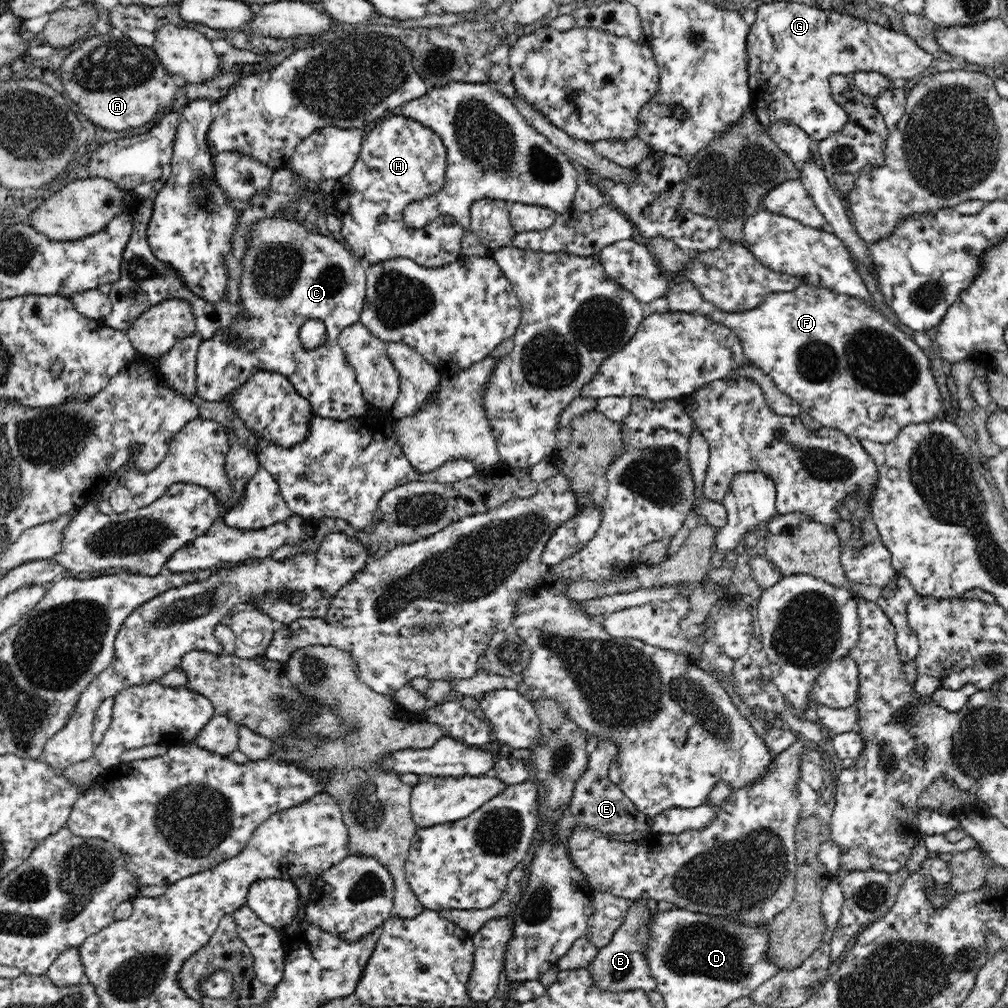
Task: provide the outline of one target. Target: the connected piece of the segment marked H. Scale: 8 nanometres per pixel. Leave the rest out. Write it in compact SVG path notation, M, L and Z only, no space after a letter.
M392 113L372 129L364 138L360 154L354 168L336 179L334 190L328 194L328 200L334 207L333 214L340 217L342 228L340 234L352 252L369 264L384 262L389 258L404 257L426 268L446 266L463 258L461 254L461 238L464 234L460 223L454 218L438 218L430 222L428 228L410 228L403 219L404 208L411 202L422 200L444 188L447 169L447 150L431 128L416 122L404 115Z

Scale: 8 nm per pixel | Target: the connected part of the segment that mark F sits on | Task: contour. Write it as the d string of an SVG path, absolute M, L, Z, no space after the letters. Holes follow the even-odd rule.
M804 283L798 288L790 292L774 292L768 295L760 306L753 309L748 309L744 312L727 313L718 309L707 314L714 322L725 326L736 333L737 339L743 348L744 356L750 361L751 365L758 368L761 372L766 373L770 379L774 380L774 385L779 392L788 395L790 399L800 405L802 411L807 412L818 422L821 427L832 428L846 435L851 435L858 438L866 438L866 440L874 440L878 444L890 442L899 436L899 433L908 424L919 424L925 421L932 421L938 412L941 411L943 400L942 394L936 385L936 379L930 370L931 360L908 335L900 331L898 327L892 325L884 315L875 311L870 305L850 295L840 294L828 288L820 288ZM870 406L882 406L884 408L884 418L880 420L872 420L870 418Z

